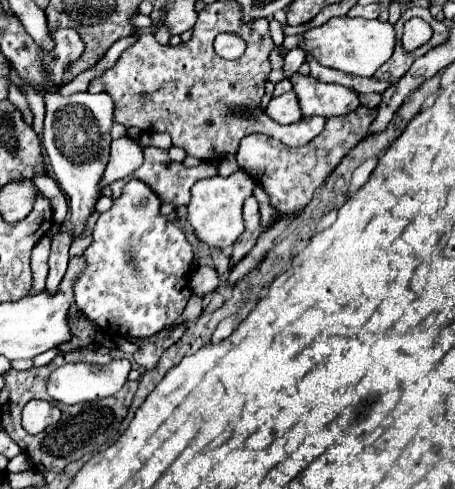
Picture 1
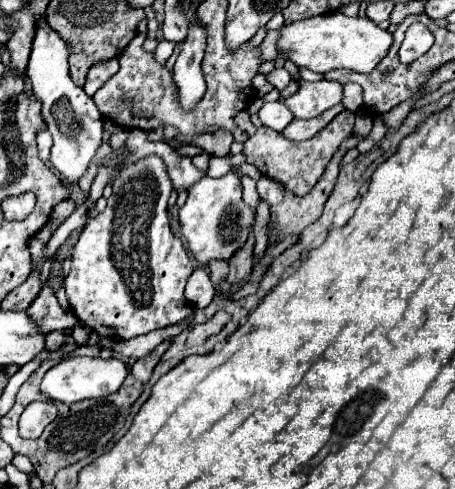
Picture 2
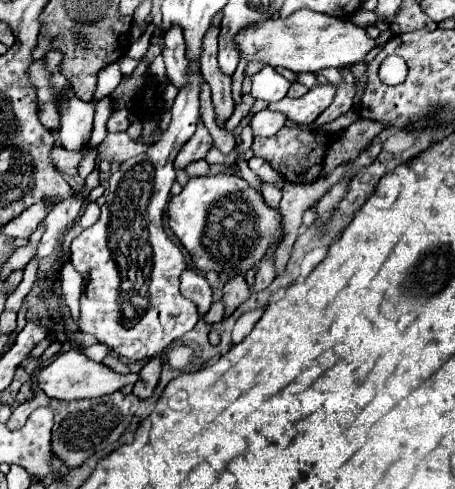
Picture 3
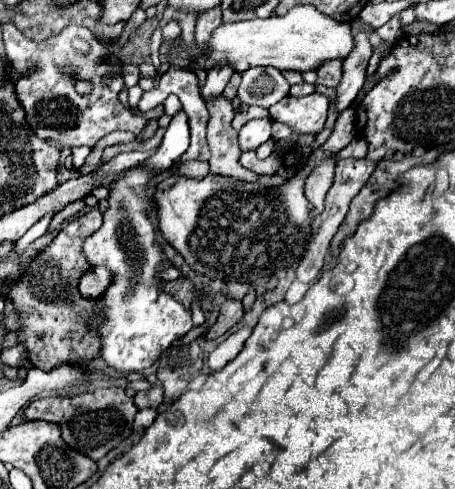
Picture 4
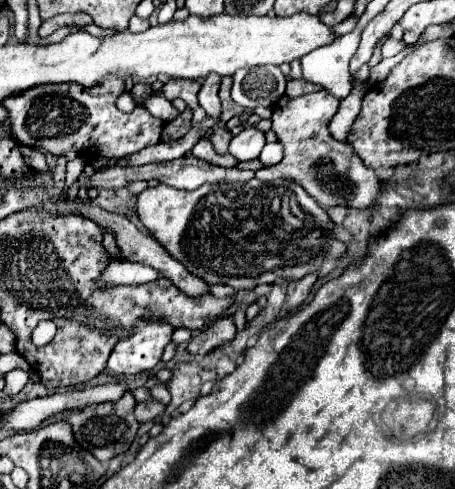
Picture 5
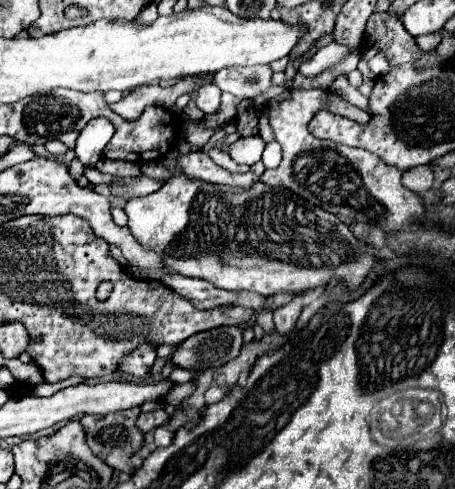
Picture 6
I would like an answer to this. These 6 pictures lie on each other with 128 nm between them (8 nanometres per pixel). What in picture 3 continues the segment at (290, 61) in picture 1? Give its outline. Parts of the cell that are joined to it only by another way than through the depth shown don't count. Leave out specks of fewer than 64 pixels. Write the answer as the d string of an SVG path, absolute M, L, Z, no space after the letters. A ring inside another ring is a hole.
M264 66L260 68L252 78L252 88L250 88L250 96L256 100L266 100L266 102L278 102L286 96L290 82L278 74L274 68Z

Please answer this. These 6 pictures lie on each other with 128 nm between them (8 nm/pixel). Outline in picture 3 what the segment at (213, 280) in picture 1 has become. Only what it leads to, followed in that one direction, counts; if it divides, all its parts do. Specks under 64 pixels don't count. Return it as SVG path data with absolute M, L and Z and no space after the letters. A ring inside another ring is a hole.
M186 270L180 276L180 292L184 298L192 300L198 308L198 314L204 316L212 304L212 290L206 278L194 270Z

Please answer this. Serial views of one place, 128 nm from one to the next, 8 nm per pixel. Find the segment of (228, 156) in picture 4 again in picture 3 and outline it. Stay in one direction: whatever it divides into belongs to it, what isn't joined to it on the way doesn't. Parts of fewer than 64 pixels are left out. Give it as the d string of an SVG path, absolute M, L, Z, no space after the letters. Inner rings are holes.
M210 24L202 38L202 52L200 52L200 68L204 80L212 88L212 104L216 112L216 124L224 128L226 120L234 112L234 100L232 100L232 78L224 76L216 64L216 52L218 52L218 26ZM260 180L260 188L262 188L262 196L264 196L266 204L270 204L270 206L280 204L282 188L278 188L276 184L268 184L268 182L264 182L264 180Z

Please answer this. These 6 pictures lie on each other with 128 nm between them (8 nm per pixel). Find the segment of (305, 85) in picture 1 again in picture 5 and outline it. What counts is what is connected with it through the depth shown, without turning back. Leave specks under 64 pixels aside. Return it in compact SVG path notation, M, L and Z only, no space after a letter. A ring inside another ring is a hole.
M320 90L314 94L306 94L300 98L280 98L272 110L272 130L278 134L278 142L284 144L284 158L280 164L272 166L272 168L260 168L256 172L256 178L262 182L272 182L272 180L292 180L296 184L300 184L320 206L346 206L346 208L370 208L376 206L376 198L382 192L382 180L376 176L376 172L372 168L366 168L364 162L360 160L358 154L352 152L352 146L338 142L336 138L330 136L328 128L326 128L326 116L334 116L338 112L340 100L336 100L330 92Z

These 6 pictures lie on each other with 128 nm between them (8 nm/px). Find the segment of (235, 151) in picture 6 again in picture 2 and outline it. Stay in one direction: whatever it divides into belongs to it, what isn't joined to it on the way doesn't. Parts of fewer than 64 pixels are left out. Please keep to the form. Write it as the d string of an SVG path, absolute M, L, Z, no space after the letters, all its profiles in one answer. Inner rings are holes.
M276 100L276 102L264 104L260 108L260 112L258 112L258 118L260 118L260 122L266 128L272 128L272 130L278 130L280 132L280 130L284 130L290 124L290 120L294 116L292 116L292 112L288 112L288 108L284 106L284 102Z

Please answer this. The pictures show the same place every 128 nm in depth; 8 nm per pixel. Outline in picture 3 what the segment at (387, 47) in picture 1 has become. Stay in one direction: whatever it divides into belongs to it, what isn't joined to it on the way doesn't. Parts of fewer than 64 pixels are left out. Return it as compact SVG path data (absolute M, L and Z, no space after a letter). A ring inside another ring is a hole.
M300 8L288 18L268 18L250 24L236 36L236 50L240 58L264 62L272 68L288 68L292 72L316 72L322 68L342 68L344 64L356 64L376 46L376 42L358 28L352 20L332 18L328 14Z

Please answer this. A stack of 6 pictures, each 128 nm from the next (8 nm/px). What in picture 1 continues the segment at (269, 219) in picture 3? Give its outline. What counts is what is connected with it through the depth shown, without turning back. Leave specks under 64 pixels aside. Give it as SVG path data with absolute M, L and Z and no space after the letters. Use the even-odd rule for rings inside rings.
M240 170L236 174L230 174L228 178L222 178L222 176L214 176L214 178L208 178L208 180L200 180L192 186L192 198L186 206L188 210L188 222L192 224L194 228L194 234L200 242L204 242L206 246L210 248L228 248L232 246L238 236L242 234L244 230L244 224L242 224L242 204L248 196L252 196L252 190L254 190L256 182L254 178Z

